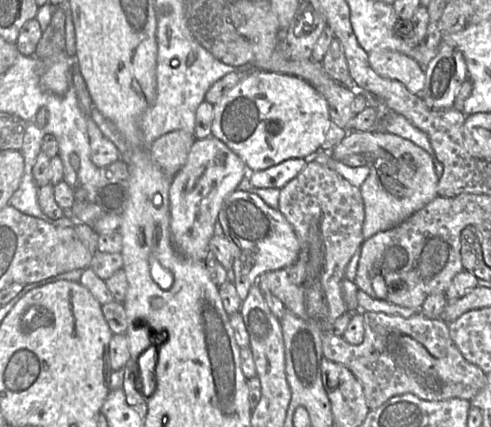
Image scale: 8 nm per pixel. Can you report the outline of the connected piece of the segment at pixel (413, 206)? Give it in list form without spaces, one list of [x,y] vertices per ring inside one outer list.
[[[349,131],[343,141],[329,153],[333,159],[342,162],[350,155],[363,154],[367,151],[374,154],[374,163],[368,178],[360,186],[365,211],[362,227],[362,234],[365,240],[378,232],[394,228],[432,201],[438,196],[437,186],[440,179],[435,172],[431,156],[425,150],[407,139],[387,132]]]

